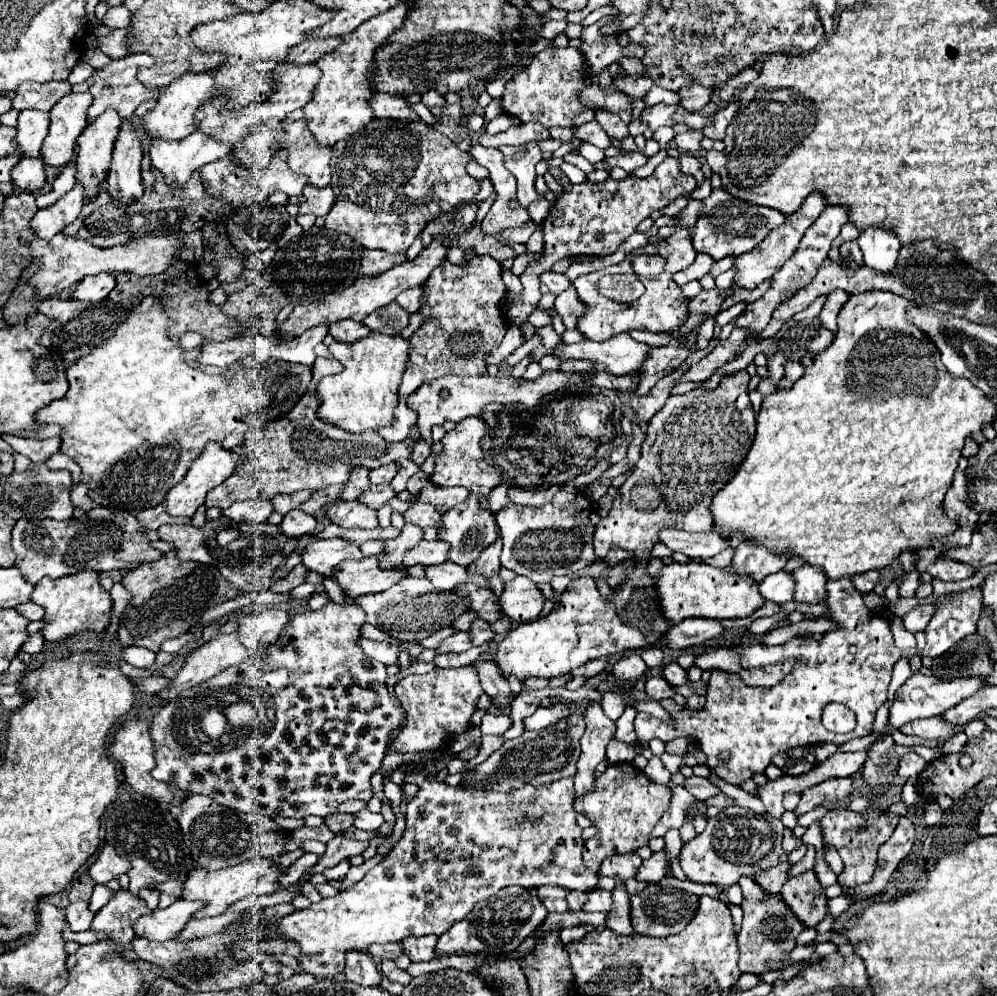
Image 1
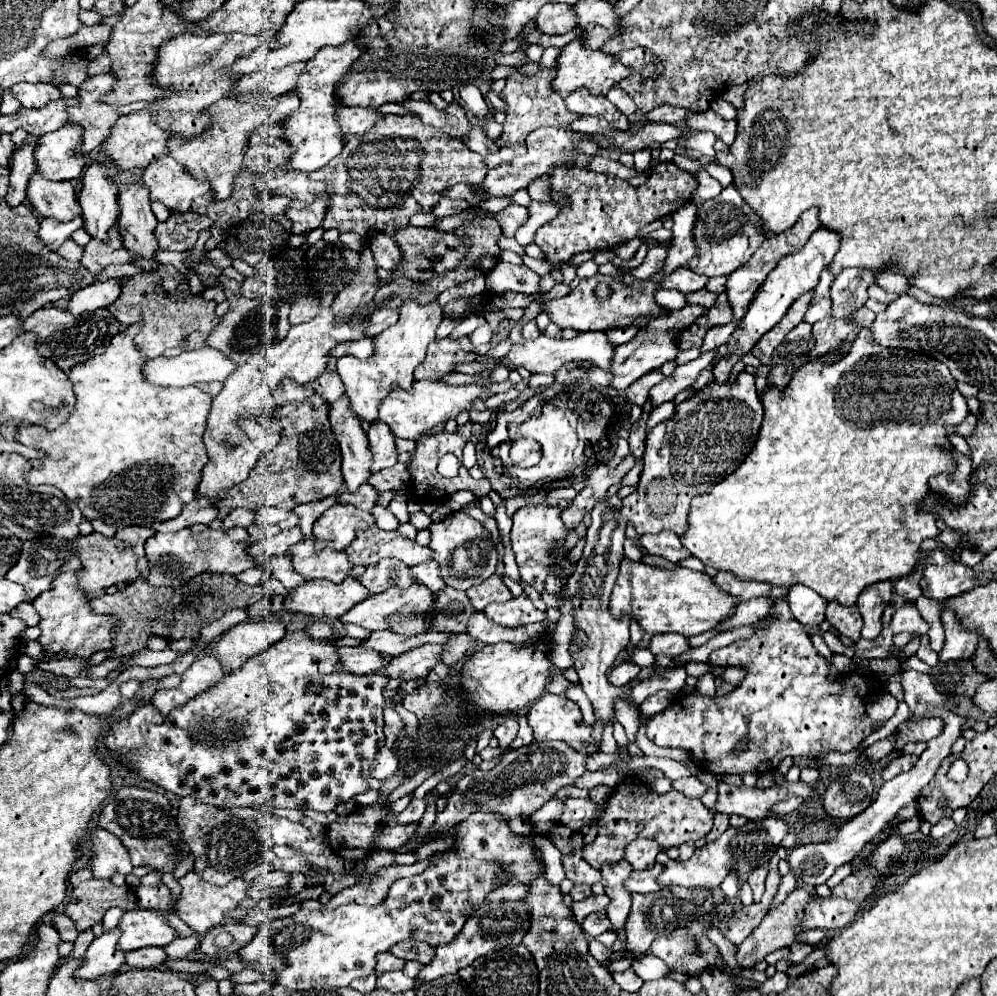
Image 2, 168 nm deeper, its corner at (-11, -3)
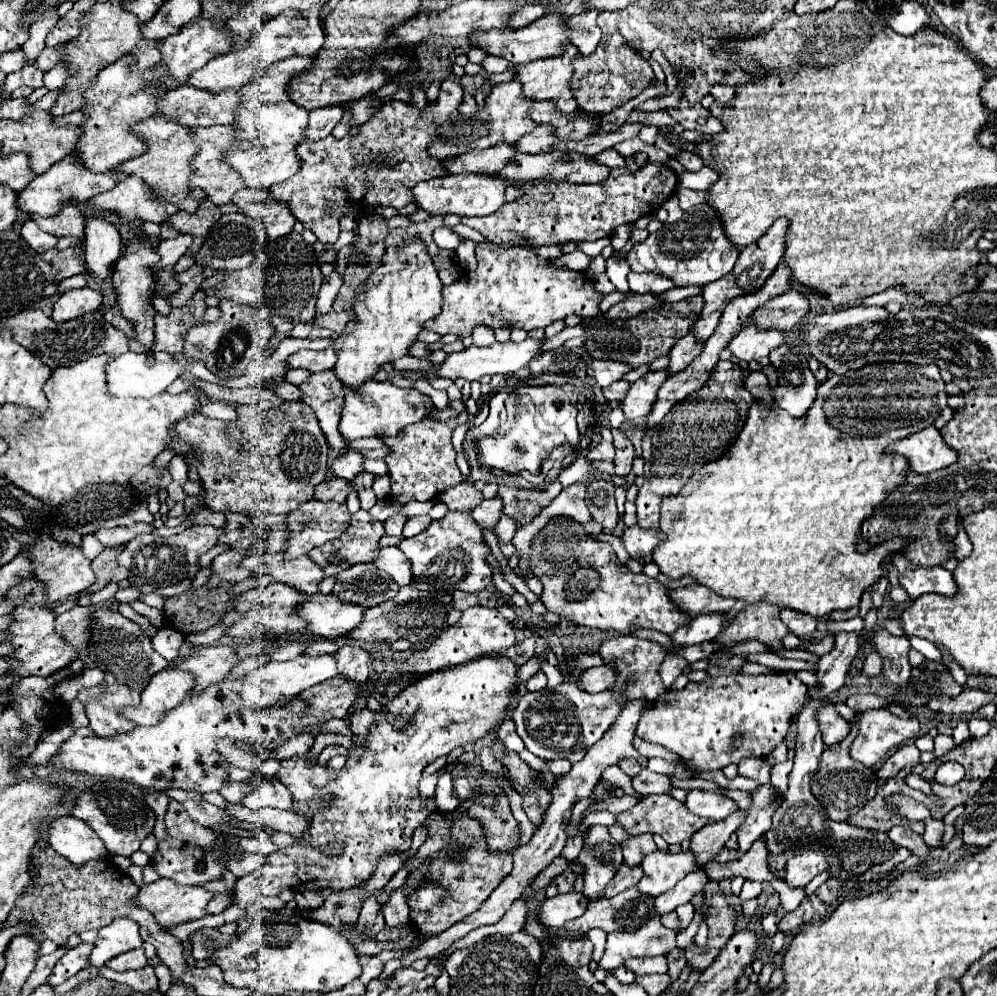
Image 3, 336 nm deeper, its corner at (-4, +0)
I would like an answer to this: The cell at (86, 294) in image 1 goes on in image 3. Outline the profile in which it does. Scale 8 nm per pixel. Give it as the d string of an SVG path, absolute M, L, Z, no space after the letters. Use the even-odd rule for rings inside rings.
M91 287L71 289L59 297L59 301L53 307L51 317L55 321L69 321L73 317L79 317L79 315L85 315L89 311L99 309L101 299L103 299L101 291L95 291Z

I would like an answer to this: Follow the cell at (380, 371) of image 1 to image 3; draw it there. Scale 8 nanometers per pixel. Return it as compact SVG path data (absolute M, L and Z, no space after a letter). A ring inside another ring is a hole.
M409 239L403 251L387 249L383 265L373 271L367 289L357 295L357 303L353 305L357 323L349 323L345 333L335 339L339 359L333 371L341 383L351 391L359 391L383 365L405 357L425 321L441 311L441 289L443 283L419 239Z

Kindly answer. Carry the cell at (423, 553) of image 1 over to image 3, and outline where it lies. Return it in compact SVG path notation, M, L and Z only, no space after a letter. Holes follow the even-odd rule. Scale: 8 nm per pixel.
M361 509L355 515L351 515L351 523L341 537L321 547L315 547L309 553L309 557L323 567L325 577L337 575L355 563L371 563L373 555L381 551L379 539L383 535L383 523L373 521L369 517L369 511Z

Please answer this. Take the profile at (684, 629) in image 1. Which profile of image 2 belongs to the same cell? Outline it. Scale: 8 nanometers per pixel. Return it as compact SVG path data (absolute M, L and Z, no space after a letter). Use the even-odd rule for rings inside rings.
M656 634L648 644L648 650L652 654L666 654L666 656L688 652L688 648L690 648L688 640L682 634Z

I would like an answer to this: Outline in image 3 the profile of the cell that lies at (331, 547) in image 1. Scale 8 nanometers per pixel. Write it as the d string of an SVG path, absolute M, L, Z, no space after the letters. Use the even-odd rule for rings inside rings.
M283 551L277 553L261 553L245 557L241 567L249 569L253 575L271 575L275 581L287 583L307 595L319 591L319 583L323 579L321 567L313 563L309 557L285 559Z

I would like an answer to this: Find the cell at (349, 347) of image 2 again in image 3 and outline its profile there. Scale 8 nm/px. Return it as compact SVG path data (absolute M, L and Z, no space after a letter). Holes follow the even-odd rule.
M327 347L323 351L311 351L311 349L303 349L303 351L297 351L293 353L289 359L287 359L289 367L301 367L301 369L309 369L311 373L317 373L317 371L325 371L325 369L333 369L335 363L337 363L337 353L335 353L335 347Z

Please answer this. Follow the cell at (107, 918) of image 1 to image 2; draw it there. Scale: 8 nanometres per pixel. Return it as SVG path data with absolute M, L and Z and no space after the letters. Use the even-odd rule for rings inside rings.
M112 930L102 934L100 938L94 938L94 942L88 946L82 964L74 972L74 978L82 980L96 980L104 974L114 974L124 964L124 952L116 950L116 942L120 938L120 930Z

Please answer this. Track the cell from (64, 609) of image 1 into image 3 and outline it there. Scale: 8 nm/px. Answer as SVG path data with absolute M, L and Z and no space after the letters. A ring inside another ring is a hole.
M29 579L27 583L21 585L19 593L27 593L25 601L13 611L13 625L7 629L11 633L9 643L15 645L15 653L13 657L17 657L21 661L21 667L17 667L13 671L13 675L39 675L39 677L49 677L55 671L65 669L67 665L71 665L71 661L79 659L79 651L75 647L69 647L69 643L65 643L65 639L61 639L61 635L57 635L57 629L53 627L55 623L55 613L53 607L47 605L45 599L45 585L37 579Z

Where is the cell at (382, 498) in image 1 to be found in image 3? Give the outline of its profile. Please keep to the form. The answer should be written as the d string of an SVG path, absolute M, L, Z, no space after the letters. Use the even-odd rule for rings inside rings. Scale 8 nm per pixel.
M331 477L331 479L327 479L325 483L321 483L321 485L317 487L315 499L319 499L319 501L345 503L345 501L347 501L347 495L349 495L351 491L353 491L353 483L351 483L351 481Z

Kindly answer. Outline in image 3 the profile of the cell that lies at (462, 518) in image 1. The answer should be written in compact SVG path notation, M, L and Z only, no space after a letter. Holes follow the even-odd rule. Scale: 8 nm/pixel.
M449 511L443 519L431 521L431 525L415 537L399 543L401 551L413 563L413 587L423 591L481 591L491 583L491 567L487 563L487 543L481 527L473 523L471 513Z

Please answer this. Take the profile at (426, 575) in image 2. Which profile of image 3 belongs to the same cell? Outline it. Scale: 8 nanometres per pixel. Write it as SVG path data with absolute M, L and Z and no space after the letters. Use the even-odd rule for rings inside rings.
M385 547L379 551L379 557L375 559L375 565L383 571L387 571L397 585L413 585L413 571L409 567L409 559L405 559L403 551L395 547Z

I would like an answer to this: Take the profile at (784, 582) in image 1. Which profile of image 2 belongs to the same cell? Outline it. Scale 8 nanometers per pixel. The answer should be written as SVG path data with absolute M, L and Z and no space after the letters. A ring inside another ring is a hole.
M754 598L752 602L742 602L742 604L736 604L736 608L716 626L718 632L726 632L726 630L732 630L732 628L738 628L738 626L748 626L748 624L756 624L758 620L762 620L768 610L772 608L772 602L770 598Z

